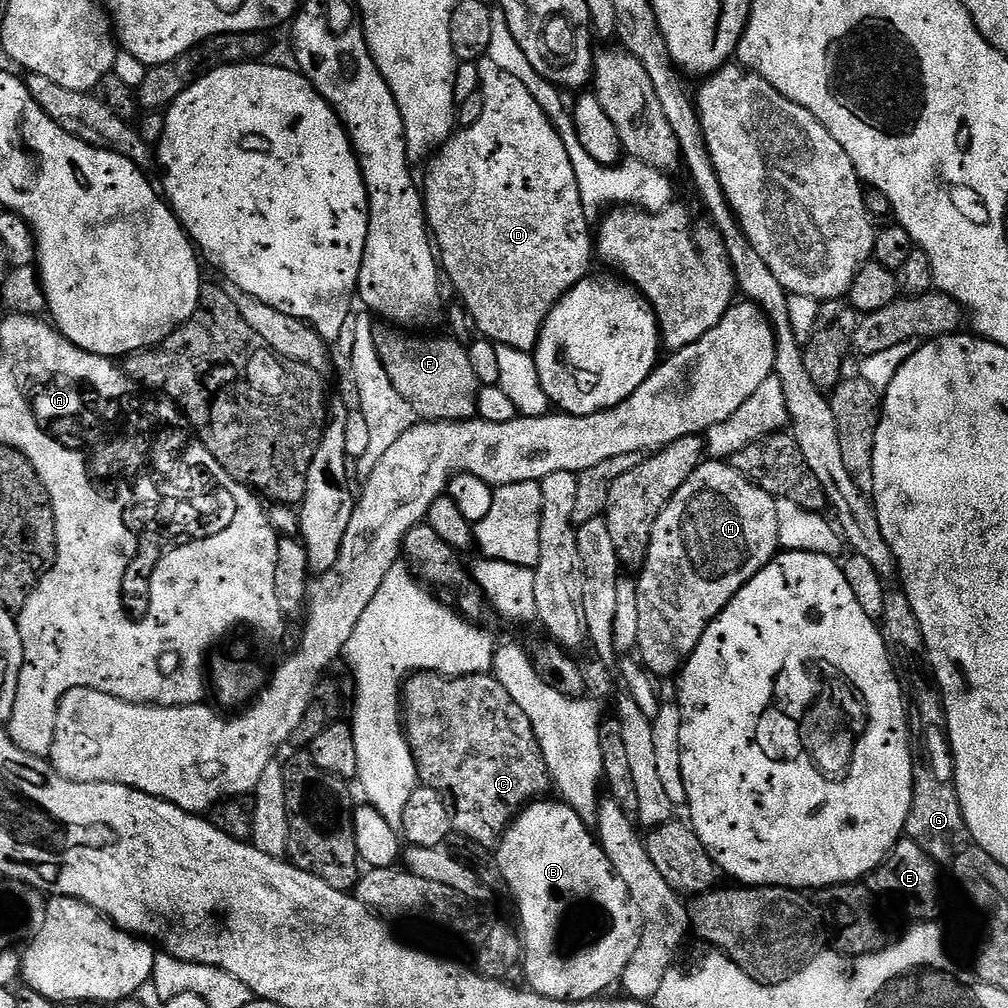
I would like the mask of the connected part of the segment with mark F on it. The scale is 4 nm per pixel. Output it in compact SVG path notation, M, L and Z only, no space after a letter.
M377 325L375 349L394 388L406 398L417 419L426 422L473 419L482 385L470 363L467 347L450 336L414 338L404 332L407 331Z

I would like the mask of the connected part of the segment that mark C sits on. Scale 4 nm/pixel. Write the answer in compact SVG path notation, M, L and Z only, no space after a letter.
M414 672L404 682L402 689L402 719L404 733L408 736L408 745L412 751L412 757L416 763L416 774L419 783L426 788L433 788L441 796L450 801L452 810L452 827L457 833L461 832L465 841L480 844L482 847L492 850L499 845L505 830L509 824L520 815L522 809L532 801L541 799L547 788L553 787L552 776L548 772L546 762L542 758L542 750L538 746L538 738L534 734L534 726L530 726L530 718L522 711L522 706L506 694L506 686L496 680L495 675L482 676L444 676L440 672Z

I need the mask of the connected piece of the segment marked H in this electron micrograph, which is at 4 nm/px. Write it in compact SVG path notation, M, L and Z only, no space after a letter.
M711 458L700 463L694 470L694 474L690 474L690 478L686 478L686 482L682 482L678 494L674 494L674 498L670 498L666 510L662 510L662 514L654 526L654 534L650 538L650 550L646 554L643 568L639 569L636 580L638 590L638 642L636 648L638 653L640 652L639 659L653 677L675 677L683 668L684 663L694 654L698 642L702 642L702 634L706 634L710 622L714 622L714 618L718 618L718 614L722 614L722 610L732 601L734 594L738 594L738 590L742 590L742 586L746 586L746 582L750 582L750 578L754 578L754 574L758 574L758 570L765 568L781 551L776 501L777 497L766 494L766 490L751 484L740 471L732 467L731 463Z

